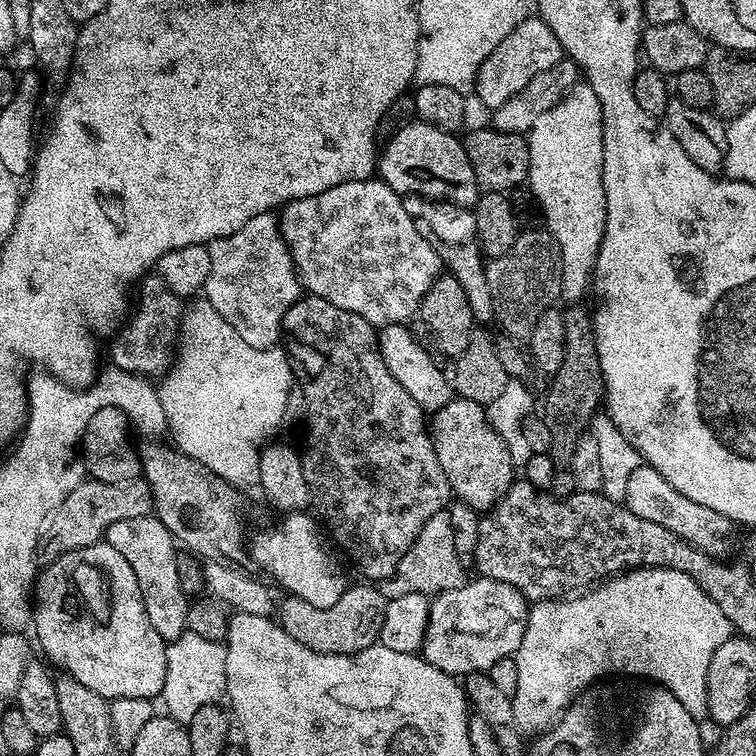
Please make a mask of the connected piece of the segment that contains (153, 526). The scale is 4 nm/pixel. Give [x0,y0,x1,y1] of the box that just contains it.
[106,514,190,642]

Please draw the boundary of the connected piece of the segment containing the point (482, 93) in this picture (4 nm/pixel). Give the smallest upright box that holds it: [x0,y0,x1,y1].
[474,16,563,110]

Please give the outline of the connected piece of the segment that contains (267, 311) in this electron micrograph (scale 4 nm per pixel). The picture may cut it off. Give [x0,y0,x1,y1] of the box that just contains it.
[203,212,302,347]

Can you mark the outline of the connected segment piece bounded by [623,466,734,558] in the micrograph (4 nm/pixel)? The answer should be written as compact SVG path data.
M647 466L638 467L630 474L629 484L626 486L623 503L638 514L638 518L646 518L646 522L658 522L658 526L666 526L666 530L674 530L678 538L690 542L698 550L708 553L713 558L720 558L728 548L728 539L732 536L733 521L726 519L718 510L710 510L710 506L701 506L686 498L686 494L678 494L658 470Z

